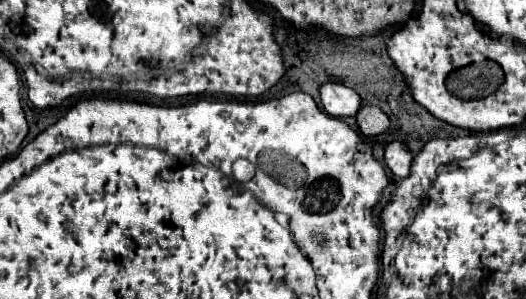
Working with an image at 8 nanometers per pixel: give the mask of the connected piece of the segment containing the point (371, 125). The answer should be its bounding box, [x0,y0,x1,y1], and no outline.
[355,106,389,136]

